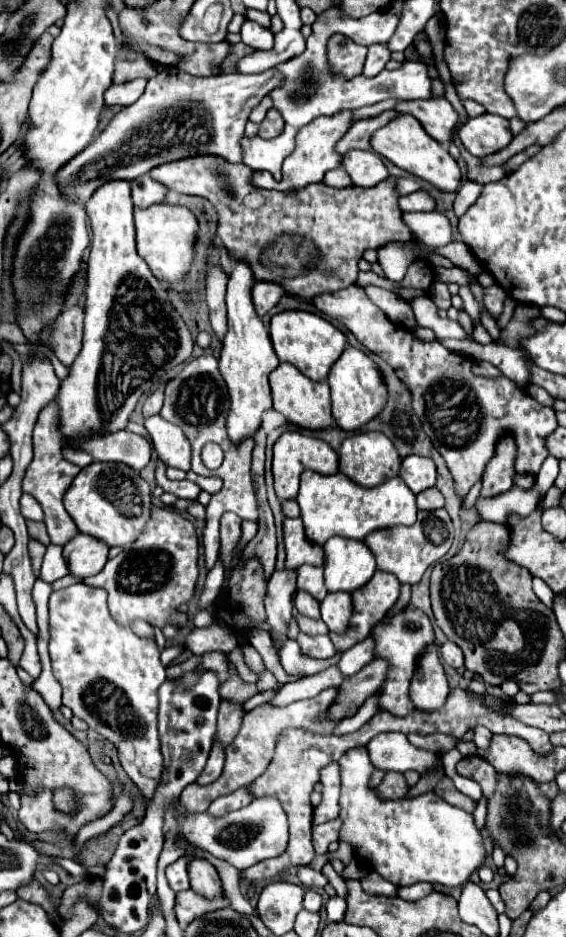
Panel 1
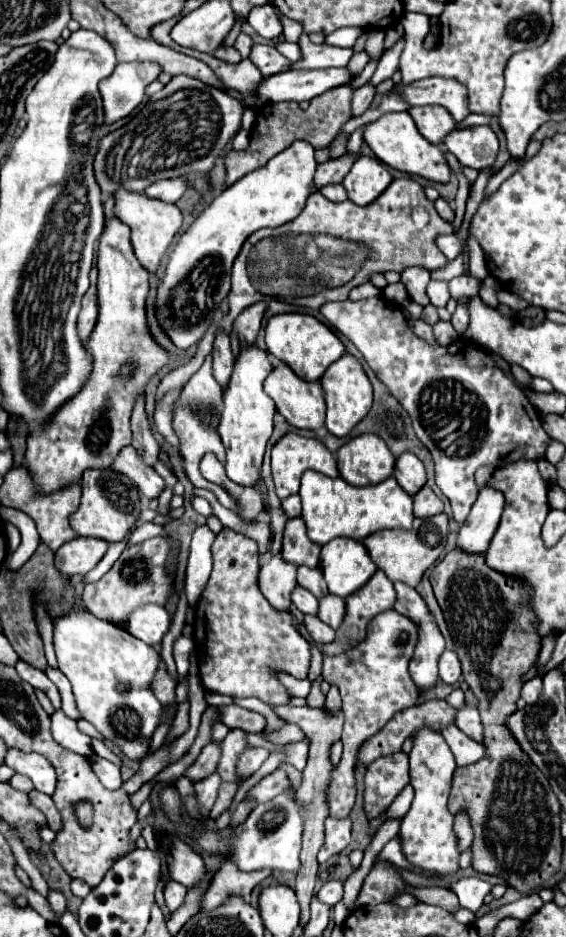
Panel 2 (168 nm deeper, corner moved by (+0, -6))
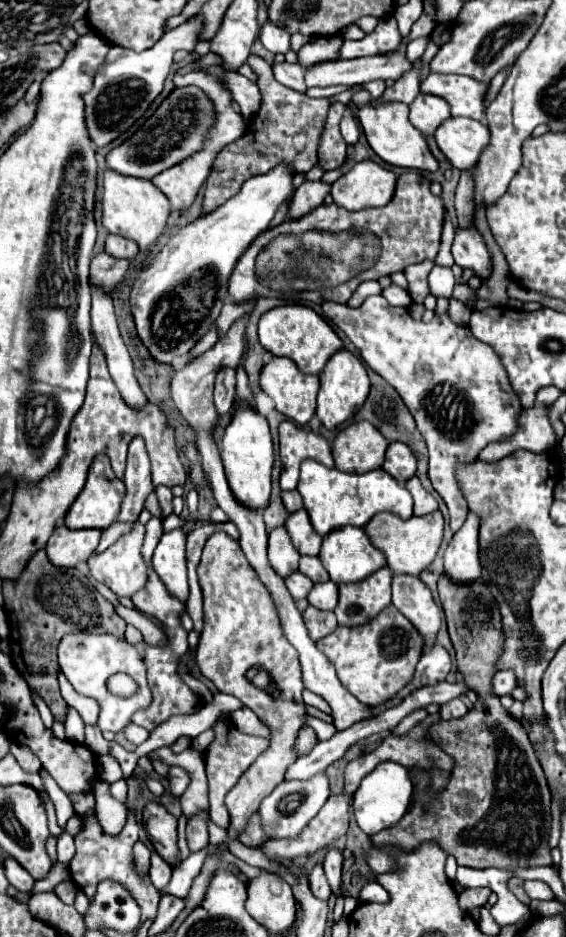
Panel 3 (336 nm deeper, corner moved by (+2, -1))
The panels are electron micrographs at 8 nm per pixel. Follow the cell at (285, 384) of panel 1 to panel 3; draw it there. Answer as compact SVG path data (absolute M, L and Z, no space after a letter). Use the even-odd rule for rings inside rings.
M272 358L260 372L260 388L264 394L268 394L276 410L282 412L286 418L290 418L296 424L306 424L314 412L316 412L316 392L320 388L316 374L304 374L298 370L298 366L290 358Z

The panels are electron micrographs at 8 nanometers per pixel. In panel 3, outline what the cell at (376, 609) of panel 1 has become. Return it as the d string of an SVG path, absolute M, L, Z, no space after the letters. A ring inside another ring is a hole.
M382 568L354 584L340 584L340 600L334 610L340 626L360 626L370 622L390 604L390 568Z

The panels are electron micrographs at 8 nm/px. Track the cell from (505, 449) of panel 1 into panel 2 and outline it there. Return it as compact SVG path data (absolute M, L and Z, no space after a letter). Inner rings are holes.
M488 485L482 487L468 519L458 531L458 547L468 553L484 553L498 529L502 509L502 491L490 489Z

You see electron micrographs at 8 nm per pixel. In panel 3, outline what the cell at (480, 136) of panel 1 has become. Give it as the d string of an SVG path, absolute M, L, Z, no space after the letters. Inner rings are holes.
M448 118L434 132L440 152L458 170L474 168L474 160L478 160L488 136L488 128L472 118Z

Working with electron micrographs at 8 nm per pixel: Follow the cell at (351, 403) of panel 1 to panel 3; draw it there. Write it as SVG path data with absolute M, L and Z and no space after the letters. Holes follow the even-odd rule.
M338 350L328 364L324 366L322 374L320 374L320 390L318 390L318 408L316 408L316 416L320 418L320 422L328 428L334 430L336 426L340 426L344 420L348 420L366 400L370 390L370 380L366 374L366 368L362 366L362 362L348 350Z

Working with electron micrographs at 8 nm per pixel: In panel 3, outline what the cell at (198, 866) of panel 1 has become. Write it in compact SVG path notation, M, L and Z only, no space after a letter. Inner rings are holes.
M148 802L142 810L142 822L148 832L148 840L156 848L156 852L168 860L178 864L178 846L176 846L176 818L156 802Z

